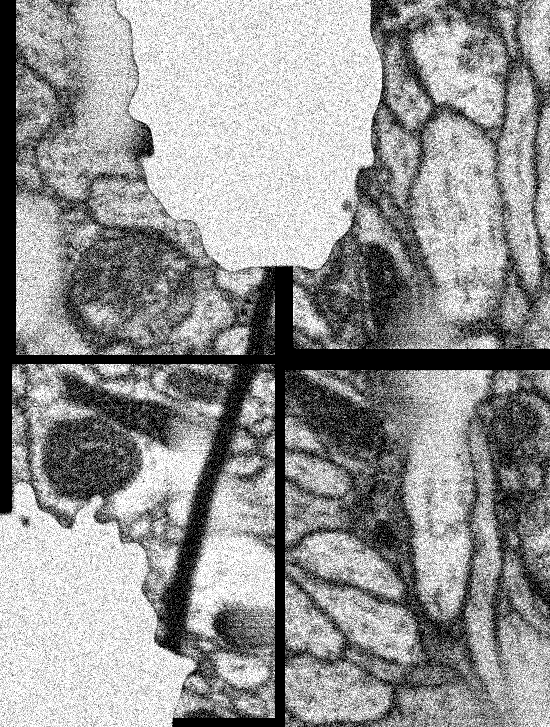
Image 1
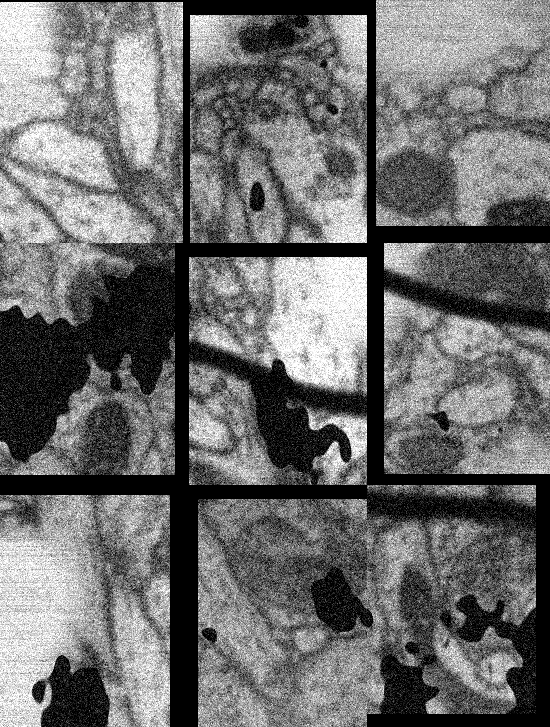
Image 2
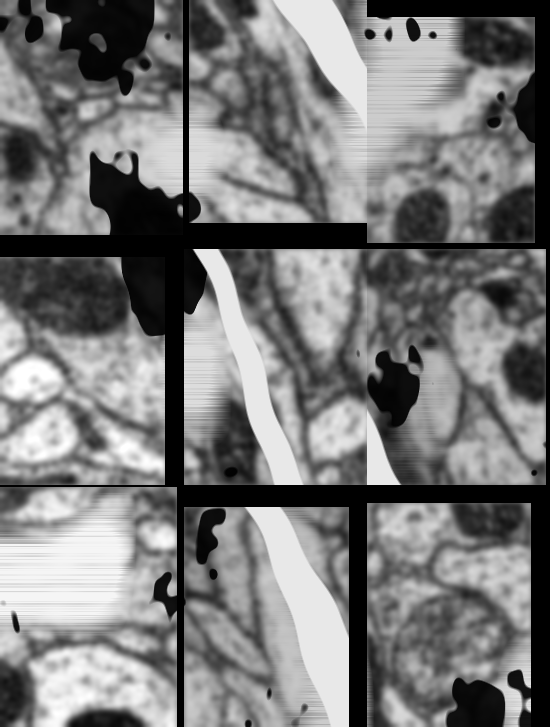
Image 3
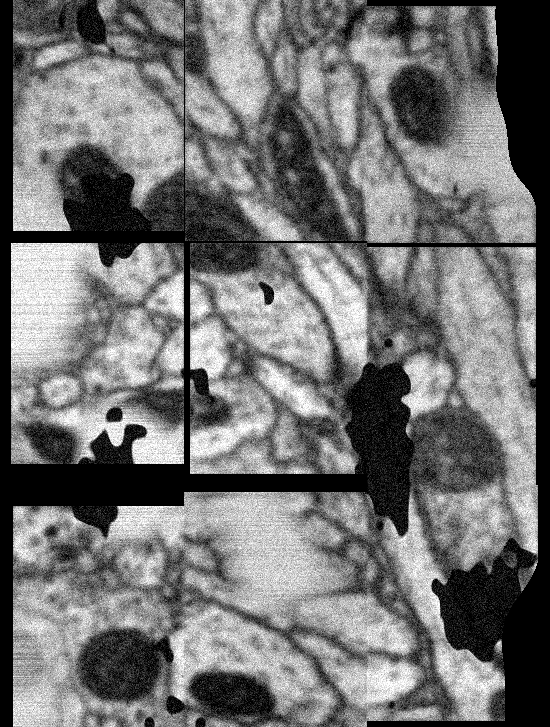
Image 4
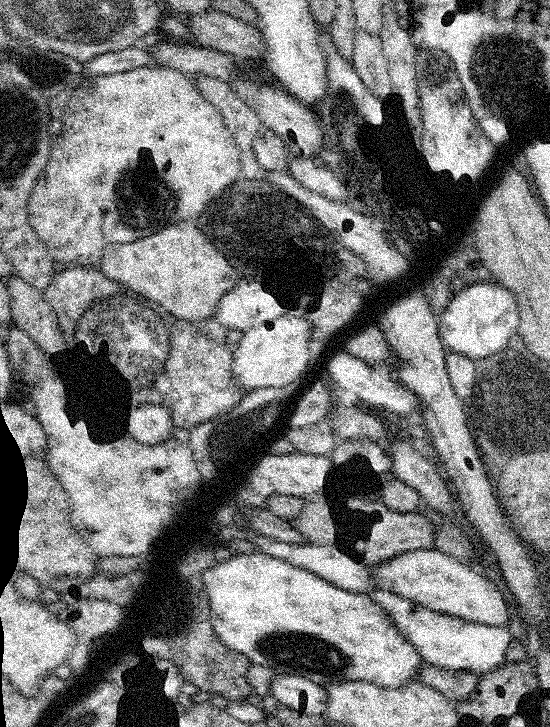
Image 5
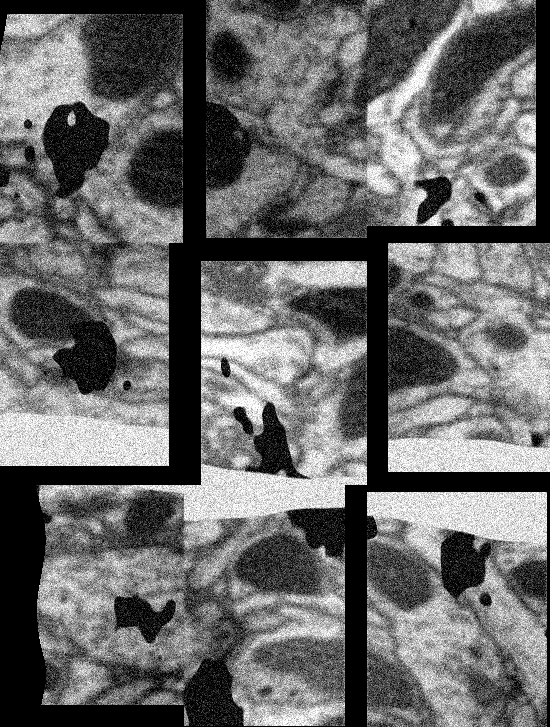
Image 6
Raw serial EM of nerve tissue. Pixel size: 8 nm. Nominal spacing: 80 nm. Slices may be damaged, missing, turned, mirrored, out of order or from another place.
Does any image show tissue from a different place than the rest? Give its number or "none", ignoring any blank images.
6

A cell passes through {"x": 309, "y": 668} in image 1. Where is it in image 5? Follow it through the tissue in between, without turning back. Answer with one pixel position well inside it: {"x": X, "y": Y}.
{"x": 415, "y": 713}

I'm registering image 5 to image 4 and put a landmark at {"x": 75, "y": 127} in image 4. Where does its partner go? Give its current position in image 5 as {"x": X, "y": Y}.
{"x": 123, "y": 136}

